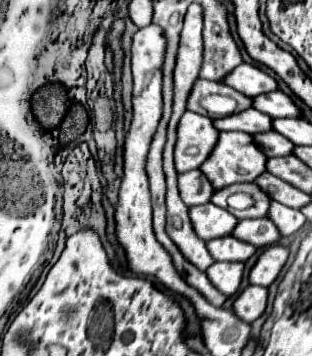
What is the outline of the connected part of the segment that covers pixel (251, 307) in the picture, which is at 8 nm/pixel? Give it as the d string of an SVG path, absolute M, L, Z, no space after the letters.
M248 286L242 290L234 302L234 312L240 320L252 324L256 318L260 318L266 310L268 302L268 288L262 286Z

